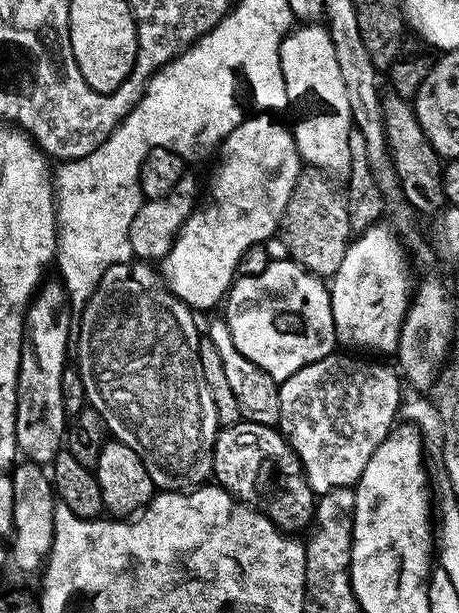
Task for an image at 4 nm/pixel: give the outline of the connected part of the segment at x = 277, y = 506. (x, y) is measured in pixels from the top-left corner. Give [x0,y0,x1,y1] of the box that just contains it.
[214,419,316,531]

